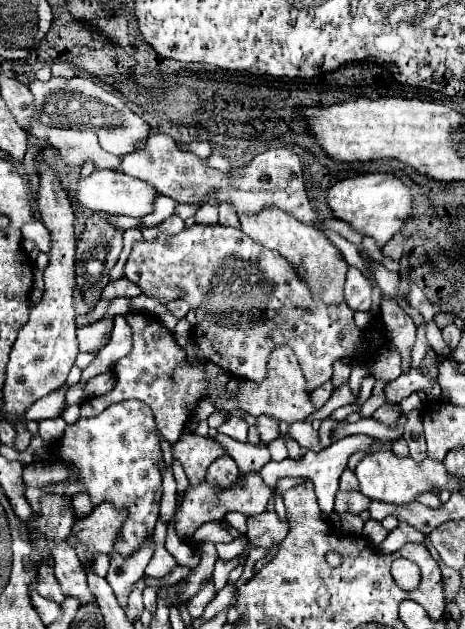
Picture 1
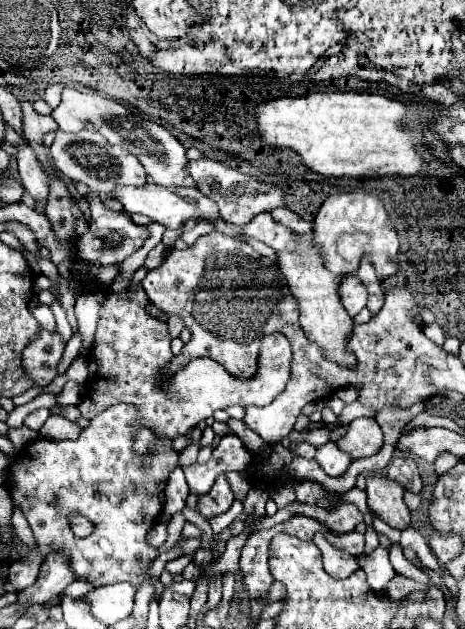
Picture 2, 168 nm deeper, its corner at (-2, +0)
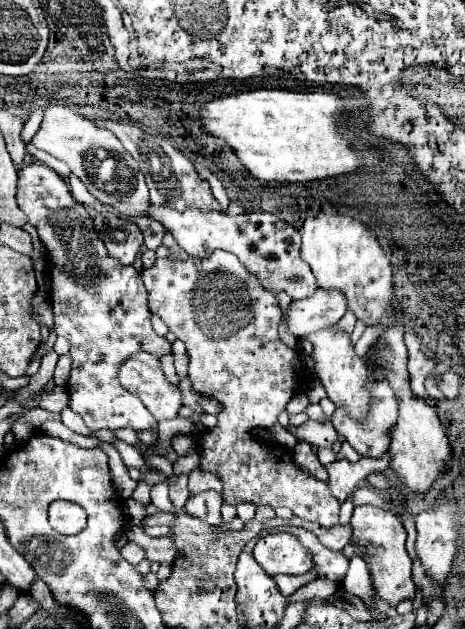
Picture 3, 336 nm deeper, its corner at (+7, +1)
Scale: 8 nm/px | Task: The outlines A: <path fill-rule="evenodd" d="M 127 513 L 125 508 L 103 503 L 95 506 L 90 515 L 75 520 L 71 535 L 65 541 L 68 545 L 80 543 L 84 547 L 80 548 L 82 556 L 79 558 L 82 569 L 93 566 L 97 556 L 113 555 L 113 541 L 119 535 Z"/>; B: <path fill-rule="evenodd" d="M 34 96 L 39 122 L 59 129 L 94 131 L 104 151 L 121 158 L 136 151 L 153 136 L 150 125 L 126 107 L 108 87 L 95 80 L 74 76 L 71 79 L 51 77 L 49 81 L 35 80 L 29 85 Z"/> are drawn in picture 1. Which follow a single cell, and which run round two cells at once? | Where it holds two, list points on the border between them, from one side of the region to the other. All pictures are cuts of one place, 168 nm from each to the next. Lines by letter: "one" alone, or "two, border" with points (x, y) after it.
A: one
B: one

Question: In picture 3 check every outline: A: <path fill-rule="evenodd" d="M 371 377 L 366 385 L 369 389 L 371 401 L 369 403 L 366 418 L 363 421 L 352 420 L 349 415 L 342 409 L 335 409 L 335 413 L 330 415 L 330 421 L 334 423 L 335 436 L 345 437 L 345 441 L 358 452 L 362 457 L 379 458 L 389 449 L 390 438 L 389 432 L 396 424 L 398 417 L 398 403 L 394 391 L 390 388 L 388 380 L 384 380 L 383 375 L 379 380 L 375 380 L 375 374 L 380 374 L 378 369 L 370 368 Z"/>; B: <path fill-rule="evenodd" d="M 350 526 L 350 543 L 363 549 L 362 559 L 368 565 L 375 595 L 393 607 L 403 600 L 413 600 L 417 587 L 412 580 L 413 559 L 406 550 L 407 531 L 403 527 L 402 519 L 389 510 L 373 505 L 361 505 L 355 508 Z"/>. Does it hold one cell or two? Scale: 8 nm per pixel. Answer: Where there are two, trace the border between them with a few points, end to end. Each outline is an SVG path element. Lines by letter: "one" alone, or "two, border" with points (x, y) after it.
A: one
B: one

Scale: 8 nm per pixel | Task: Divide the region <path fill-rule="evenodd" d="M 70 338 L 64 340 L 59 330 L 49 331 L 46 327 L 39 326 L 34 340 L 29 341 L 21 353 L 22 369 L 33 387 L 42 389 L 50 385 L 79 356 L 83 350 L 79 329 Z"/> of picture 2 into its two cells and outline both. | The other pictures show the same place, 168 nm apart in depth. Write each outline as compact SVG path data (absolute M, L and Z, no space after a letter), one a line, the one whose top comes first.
M39 326L34 340L29 341L25 350L22 350L22 369L24 374L30 378L33 387L42 389L50 385L58 377L58 364L62 361L67 340L62 338L59 330L49 331L46 327Z
M79 329L75 330L70 338L70 340L67 340L62 361L58 364L58 375L64 374L71 362L76 359L83 350L83 340Z

